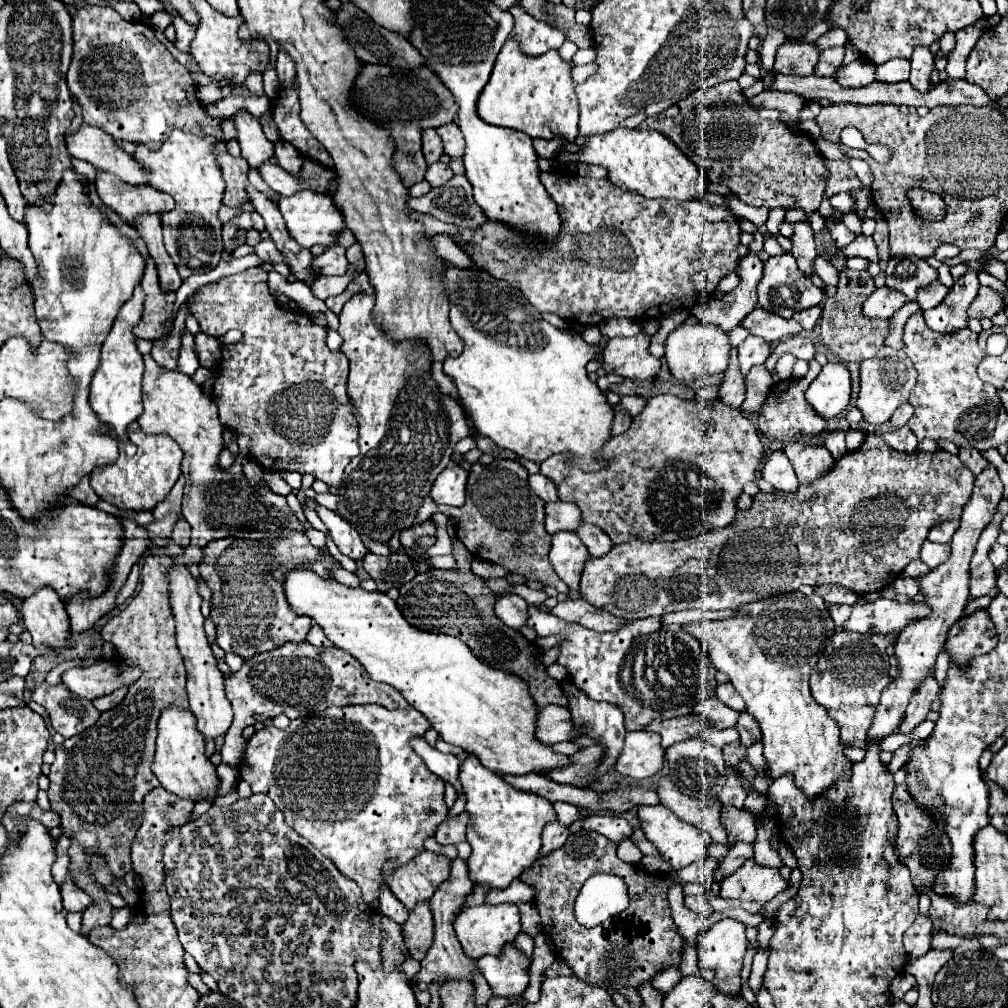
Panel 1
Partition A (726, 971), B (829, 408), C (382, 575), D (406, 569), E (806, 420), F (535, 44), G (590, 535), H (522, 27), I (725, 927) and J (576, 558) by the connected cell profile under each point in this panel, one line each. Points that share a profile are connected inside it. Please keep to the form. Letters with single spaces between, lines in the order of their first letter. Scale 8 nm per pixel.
A I
B
C D
E
F H
G
J

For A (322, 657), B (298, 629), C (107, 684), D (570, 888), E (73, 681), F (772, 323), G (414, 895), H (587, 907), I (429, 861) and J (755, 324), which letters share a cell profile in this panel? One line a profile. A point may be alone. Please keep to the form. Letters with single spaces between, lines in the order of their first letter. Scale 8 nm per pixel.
A
B
C E
D
F J
G I
H

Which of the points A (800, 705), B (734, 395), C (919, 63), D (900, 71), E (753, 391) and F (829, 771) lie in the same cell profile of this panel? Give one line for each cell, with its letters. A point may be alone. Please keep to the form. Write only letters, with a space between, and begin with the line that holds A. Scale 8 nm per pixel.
A F
B
C
D
E

